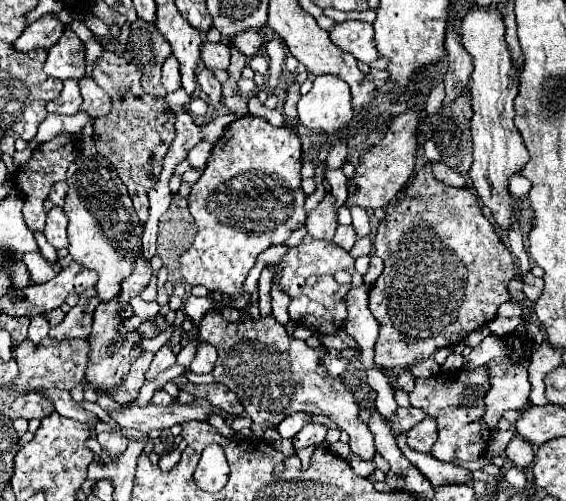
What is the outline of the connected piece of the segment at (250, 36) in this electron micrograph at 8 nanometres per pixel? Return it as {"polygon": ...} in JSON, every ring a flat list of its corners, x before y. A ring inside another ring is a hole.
{"polygon":[[251,28,251,30,245,30,233,38,233,42,239,46,239,50,247,56,255,56,255,52,259,52,263,48,265,40,267,40,265,28,257,28,257,30]]}

